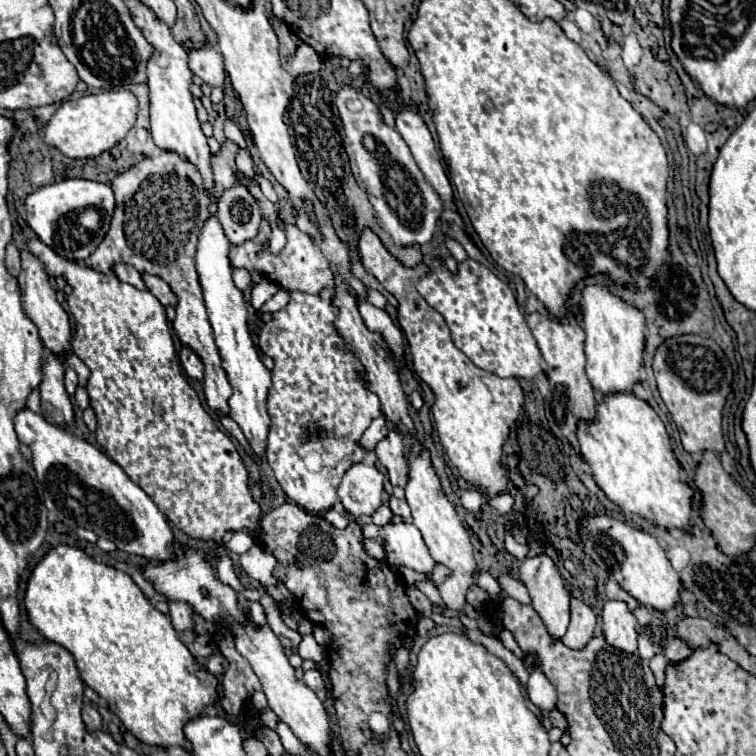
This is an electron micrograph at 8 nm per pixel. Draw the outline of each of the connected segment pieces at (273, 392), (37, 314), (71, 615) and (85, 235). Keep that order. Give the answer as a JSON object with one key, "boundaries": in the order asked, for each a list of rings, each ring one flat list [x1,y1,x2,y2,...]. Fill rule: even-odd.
{"boundaries":[[[327,288,319,296,289,292,289,304,273,314,273,320,267,322,259,332,259,348,263,354,271,356,275,368,271,370,273,384,267,396,267,412,271,416,267,452,265,460,271,466,277,482,285,494,309,512,327,512,337,502,337,488,347,468,353,462,361,462,365,452,357,446,361,434,367,430,373,418,381,416,379,398,371,394,359,374,363,366,359,360,343,346,339,334,335,334,335,306,331,306,333,290]],[[25,248,21,252,21,274,19,274,19,286,21,286,21,302,23,302,23,310,25,314,33,320,33,324,39,330,39,338,43,342,43,346,53,352,57,358,67,360,69,350,71,350,71,326,69,326,69,316,67,312,61,308,61,304,55,300,55,290,49,288,49,278,43,272,41,262,29,254]],[[55,544,33,568,31,576,29,576,29,584,27,584,27,590,25,590,25,610,27,610,27,616,29,616,29,622,39,630,39,634,49,640,49,642,55,642,59,646,63,646,65,650,69,650,75,658,75,664,77,664,77,670,79,670,79,676,81,680,93,688,101,698,105,698,109,704,111,704,111,712,119,716,119,720,125,724,125,728,141,742,145,744,155,744,155,746,181,746,187,750,187,746,183,746,183,726,187,720,195,718,201,714,201,710,215,702,217,700,217,688,219,688,219,680,209,674,197,660,195,656,189,652,189,648,179,640,177,632,173,630,171,626,171,618,163,612,159,612,141,592,141,588,121,570,115,570,107,564,101,564,101,562,95,562,85,550,77,548,77,546,71,546,71,544]],[[61,180,31,192,25,200,27,224,39,236,39,240,45,242,57,256,79,262,87,260,105,238,111,224,113,208,115,200,111,186,91,180],[87,208,93,208,99,214,99,224,95,228,87,228,83,224,83,214]]]}

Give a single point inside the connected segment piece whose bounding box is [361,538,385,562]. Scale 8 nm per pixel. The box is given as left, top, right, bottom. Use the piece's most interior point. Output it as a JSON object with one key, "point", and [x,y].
{"point":[372,548]}

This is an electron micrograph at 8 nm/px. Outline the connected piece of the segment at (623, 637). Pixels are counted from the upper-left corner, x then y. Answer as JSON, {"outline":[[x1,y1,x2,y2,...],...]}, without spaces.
{"outline":[[607,600,603,606,603,636,605,640,623,652,633,654,637,650,637,632,635,616,629,612,625,602]]}

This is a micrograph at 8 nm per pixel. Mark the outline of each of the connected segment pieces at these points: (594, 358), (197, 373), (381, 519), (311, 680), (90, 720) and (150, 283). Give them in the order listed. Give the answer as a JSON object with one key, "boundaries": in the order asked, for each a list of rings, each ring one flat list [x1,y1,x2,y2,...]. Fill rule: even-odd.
{"boundaries":[[[589,284,589,286,583,288,581,312,583,312,583,330,587,334,587,340,585,340,587,376,593,384,593,388,601,394,631,392,631,386,641,380,639,368,643,364,641,354,643,354,643,346,645,346,645,318,643,318,643,312,637,310,631,302,613,294,605,284]],[[183,346,179,358,181,358,181,366,187,372,187,376,201,382,203,380,203,362,201,362,201,358,189,346]],[[383,504,383,506,381,506,381,508,371,516,371,522,377,524,377,526,383,526,383,524,387,524,387,522,391,520,391,516,393,516,391,508,389,508,387,504]],[[307,670,305,676,303,676,303,682,317,694,319,700,325,700,327,696,327,690,325,690,325,682,321,678,321,672,319,670]],[[91,702,83,704,83,722,87,724,89,730,99,730,101,728,101,716,99,712,93,708]],[[143,274,141,278,143,278,147,290,149,290,163,306,173,306,173,304,175,304,175,296,171,294,171,288,169,288,161,278,155,278,155,276,151,276,151,274]]]}

